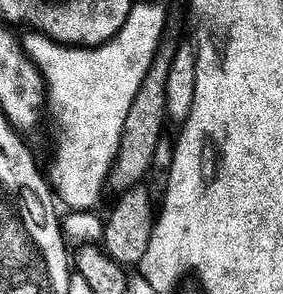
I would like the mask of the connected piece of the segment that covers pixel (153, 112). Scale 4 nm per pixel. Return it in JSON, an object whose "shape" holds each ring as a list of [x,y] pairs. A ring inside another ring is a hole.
{"shape":[[[171,39],[165,40],[156,52],[154,62],[135,96],[134,103],[124,127],[119,155],[108,178],[109,190],[121,195],[130,188],[143,184],[153,170],[153,159],[156,147],[164,139],[164,125],[168,123],[167,85],[170,69],[174,63],[179,44]]]}

